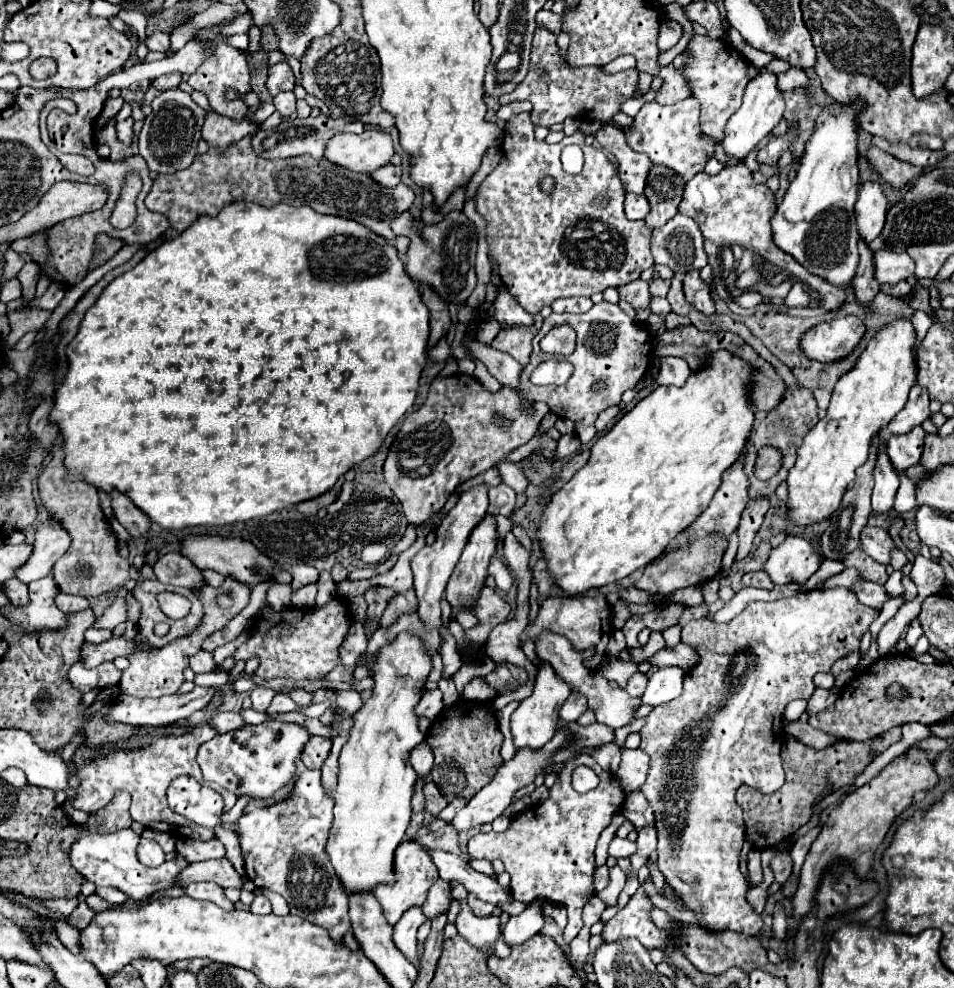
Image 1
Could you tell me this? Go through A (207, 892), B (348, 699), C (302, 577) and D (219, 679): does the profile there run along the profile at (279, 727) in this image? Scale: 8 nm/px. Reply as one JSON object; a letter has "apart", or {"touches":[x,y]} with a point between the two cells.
{"A":"apart","B":"apart","C":"apart","D":"apart"}

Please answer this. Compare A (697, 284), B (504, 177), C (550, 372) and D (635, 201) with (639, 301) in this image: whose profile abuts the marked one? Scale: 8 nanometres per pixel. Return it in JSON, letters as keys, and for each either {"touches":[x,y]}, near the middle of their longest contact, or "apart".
{"A":"apart","B":{"touches":[628,282]},"C":"apart","D":"apart"}

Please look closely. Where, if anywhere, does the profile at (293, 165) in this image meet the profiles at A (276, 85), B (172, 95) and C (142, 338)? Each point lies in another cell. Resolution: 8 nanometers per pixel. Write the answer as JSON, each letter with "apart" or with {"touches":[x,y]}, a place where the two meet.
{"A":"apart","B":{"touches":[182,169]},"C":{"touches":[294,206]}}

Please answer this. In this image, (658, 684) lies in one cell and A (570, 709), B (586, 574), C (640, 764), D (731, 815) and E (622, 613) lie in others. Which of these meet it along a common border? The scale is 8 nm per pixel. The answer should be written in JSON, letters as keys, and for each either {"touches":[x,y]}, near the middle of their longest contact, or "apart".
{"A":"apart","B":"apart","C":"apart","D":{"touches":[678,695]},"E":"apart"}

